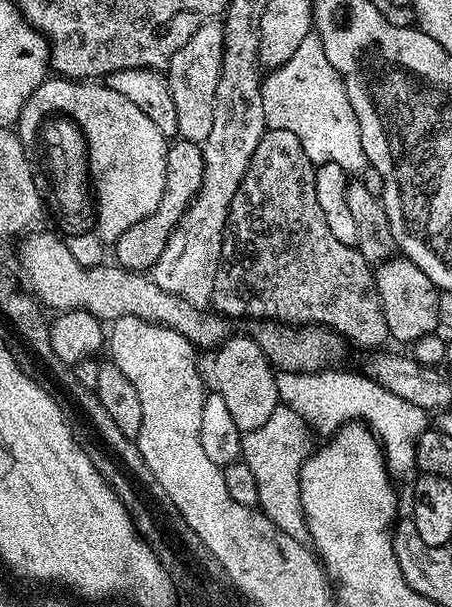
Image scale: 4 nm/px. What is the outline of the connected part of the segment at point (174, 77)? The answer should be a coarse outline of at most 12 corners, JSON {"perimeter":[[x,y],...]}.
{"perimeter":[[205,22],[165,71],[178,138],[208,140],[224,56]]}

